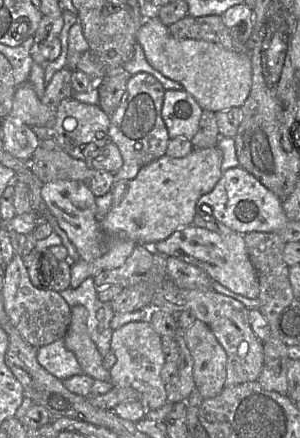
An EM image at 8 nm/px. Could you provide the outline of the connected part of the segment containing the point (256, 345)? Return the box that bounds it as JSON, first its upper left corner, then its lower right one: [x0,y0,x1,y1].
[150,279,264,387]

